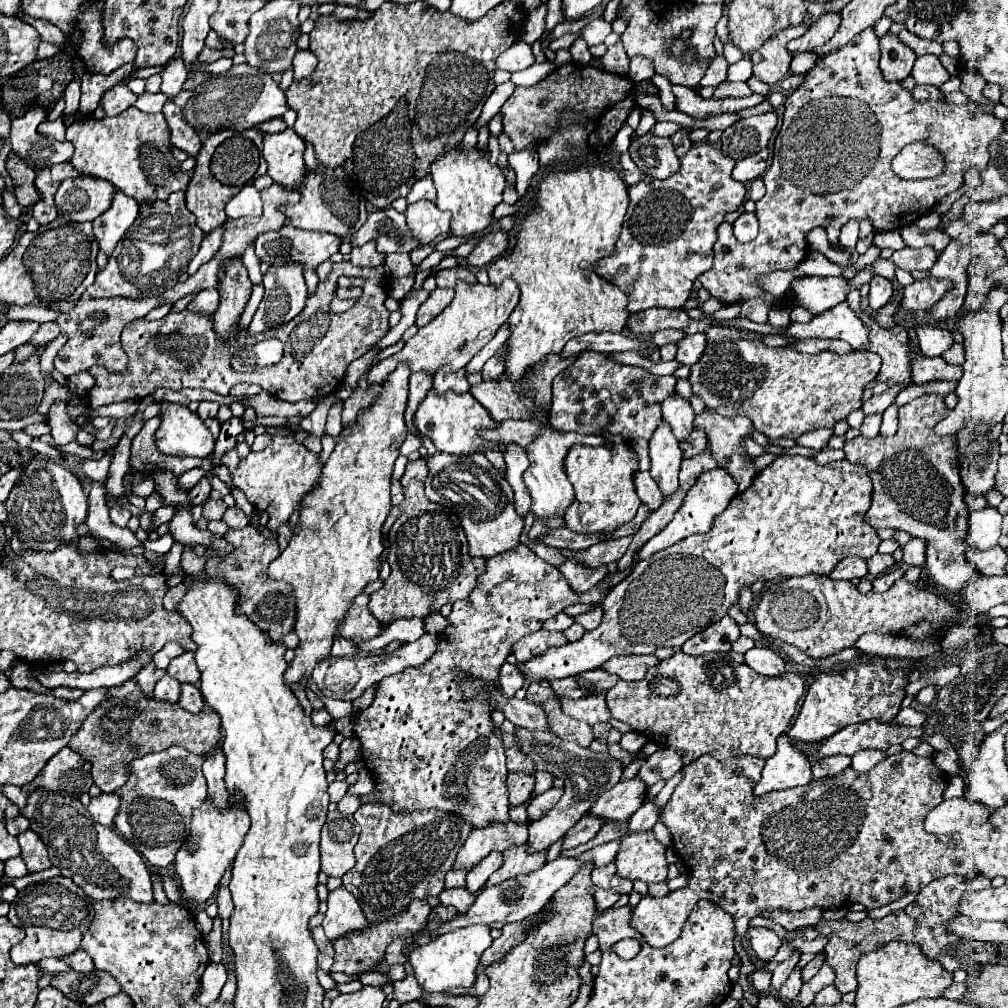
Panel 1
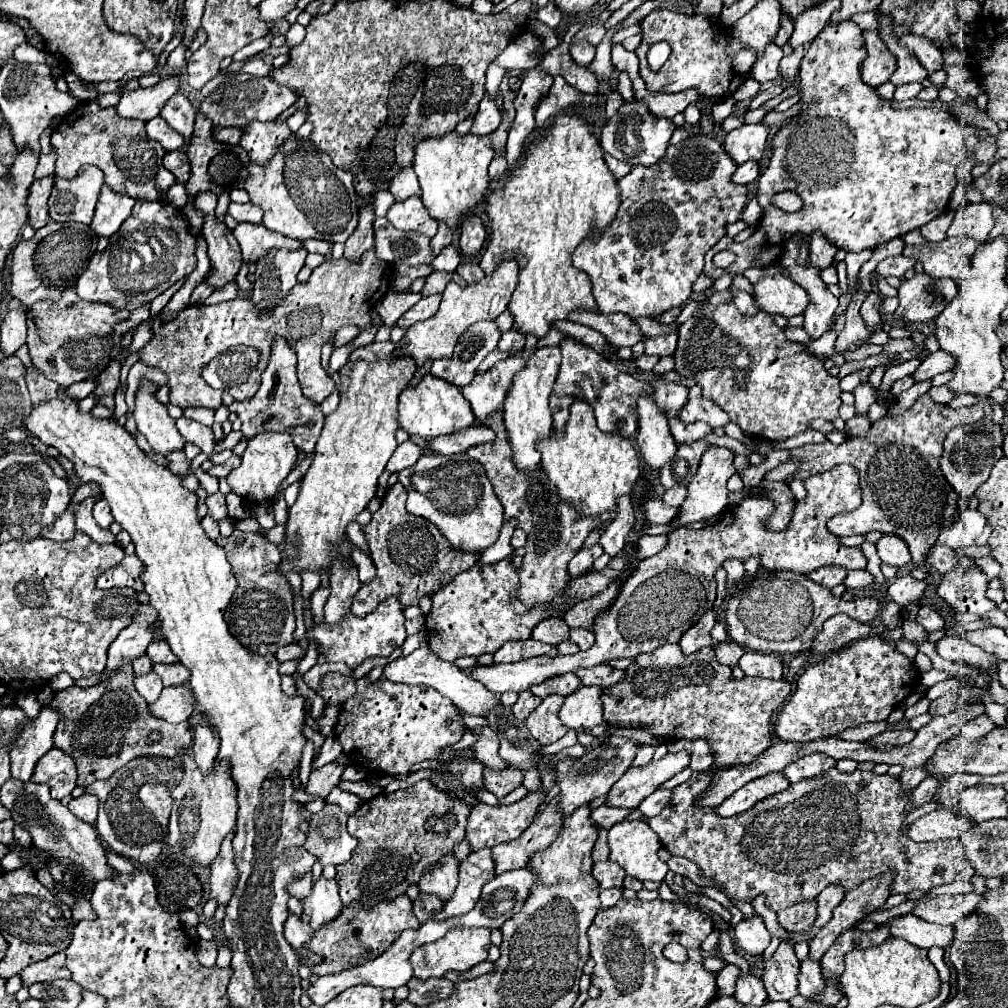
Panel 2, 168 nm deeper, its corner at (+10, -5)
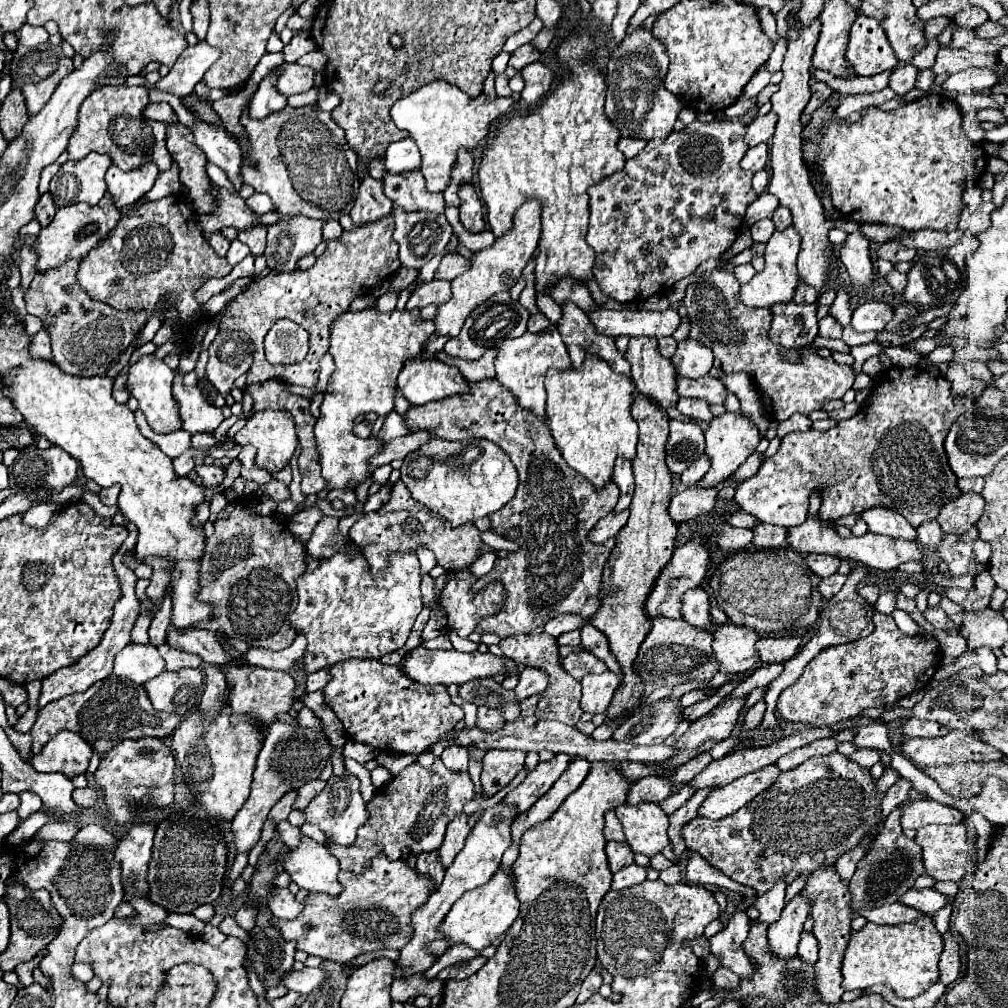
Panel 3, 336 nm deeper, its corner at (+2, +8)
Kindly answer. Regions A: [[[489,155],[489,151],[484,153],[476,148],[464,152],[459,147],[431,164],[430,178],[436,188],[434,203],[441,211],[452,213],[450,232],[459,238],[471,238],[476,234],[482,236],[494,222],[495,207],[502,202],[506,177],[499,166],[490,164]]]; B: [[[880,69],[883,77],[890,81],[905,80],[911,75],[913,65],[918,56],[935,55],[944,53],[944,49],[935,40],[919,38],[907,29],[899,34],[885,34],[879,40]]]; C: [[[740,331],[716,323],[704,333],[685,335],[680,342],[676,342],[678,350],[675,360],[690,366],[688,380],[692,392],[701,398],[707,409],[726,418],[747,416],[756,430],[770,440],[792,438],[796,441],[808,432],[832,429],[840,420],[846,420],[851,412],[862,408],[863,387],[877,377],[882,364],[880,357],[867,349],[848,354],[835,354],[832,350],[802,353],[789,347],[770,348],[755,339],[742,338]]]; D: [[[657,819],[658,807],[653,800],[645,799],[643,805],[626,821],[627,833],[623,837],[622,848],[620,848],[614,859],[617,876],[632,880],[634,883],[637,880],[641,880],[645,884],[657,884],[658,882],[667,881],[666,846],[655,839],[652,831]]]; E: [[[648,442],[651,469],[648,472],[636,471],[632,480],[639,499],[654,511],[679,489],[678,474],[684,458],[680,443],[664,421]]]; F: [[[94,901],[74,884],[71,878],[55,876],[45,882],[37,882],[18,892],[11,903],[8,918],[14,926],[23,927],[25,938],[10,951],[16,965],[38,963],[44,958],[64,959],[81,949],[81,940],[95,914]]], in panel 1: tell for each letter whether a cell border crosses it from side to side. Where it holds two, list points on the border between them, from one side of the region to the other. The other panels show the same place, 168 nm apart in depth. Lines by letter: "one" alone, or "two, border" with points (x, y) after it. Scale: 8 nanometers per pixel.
A: one
B: two, border (896, 35), (906, 45), (917, 56)
C: two, border (704, 332), (707, 340), (704, 352), (690, 366)
D: two, border (651, 830), (648, 829), (624, 836)
E: two, border (648, 471), (657, 485), (665, 499)
F: one

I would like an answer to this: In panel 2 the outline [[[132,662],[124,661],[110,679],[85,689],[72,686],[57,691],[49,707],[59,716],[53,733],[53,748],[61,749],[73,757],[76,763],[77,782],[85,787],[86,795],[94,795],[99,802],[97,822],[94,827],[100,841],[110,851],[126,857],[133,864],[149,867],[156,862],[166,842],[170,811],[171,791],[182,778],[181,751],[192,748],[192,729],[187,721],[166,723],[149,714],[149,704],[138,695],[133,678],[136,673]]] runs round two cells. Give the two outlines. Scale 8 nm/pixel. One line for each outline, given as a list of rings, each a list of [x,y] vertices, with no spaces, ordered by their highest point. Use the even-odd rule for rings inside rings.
[[[124,661],[115,670],[110,679],[100,682],[94,687],[85,689],[72,686],[57,691],[49,707],[59,716],[59,723],[53,733],[53,748],[61,749],[73,757],[76,763],[77,782],[79,787],[88,787],[94,781],[108,779],[111,774],[136,757],[158,756],[179,758],[181,751],[192,748],[192,729],[187,721],[179,724],[166,723],[149,714],[149,704],[138,695],[133,678],[136,673],[131,667],[132,662]]]
[[[146,756],[136,757],[108,779],[94,781],[85,787],[85,794],[94,795],[99,802],[94,827],[102,844],[135,865],[149,867],[156,862],[167,839],[173,803],[171,791],[181,778],[182,762],[179,758]]]

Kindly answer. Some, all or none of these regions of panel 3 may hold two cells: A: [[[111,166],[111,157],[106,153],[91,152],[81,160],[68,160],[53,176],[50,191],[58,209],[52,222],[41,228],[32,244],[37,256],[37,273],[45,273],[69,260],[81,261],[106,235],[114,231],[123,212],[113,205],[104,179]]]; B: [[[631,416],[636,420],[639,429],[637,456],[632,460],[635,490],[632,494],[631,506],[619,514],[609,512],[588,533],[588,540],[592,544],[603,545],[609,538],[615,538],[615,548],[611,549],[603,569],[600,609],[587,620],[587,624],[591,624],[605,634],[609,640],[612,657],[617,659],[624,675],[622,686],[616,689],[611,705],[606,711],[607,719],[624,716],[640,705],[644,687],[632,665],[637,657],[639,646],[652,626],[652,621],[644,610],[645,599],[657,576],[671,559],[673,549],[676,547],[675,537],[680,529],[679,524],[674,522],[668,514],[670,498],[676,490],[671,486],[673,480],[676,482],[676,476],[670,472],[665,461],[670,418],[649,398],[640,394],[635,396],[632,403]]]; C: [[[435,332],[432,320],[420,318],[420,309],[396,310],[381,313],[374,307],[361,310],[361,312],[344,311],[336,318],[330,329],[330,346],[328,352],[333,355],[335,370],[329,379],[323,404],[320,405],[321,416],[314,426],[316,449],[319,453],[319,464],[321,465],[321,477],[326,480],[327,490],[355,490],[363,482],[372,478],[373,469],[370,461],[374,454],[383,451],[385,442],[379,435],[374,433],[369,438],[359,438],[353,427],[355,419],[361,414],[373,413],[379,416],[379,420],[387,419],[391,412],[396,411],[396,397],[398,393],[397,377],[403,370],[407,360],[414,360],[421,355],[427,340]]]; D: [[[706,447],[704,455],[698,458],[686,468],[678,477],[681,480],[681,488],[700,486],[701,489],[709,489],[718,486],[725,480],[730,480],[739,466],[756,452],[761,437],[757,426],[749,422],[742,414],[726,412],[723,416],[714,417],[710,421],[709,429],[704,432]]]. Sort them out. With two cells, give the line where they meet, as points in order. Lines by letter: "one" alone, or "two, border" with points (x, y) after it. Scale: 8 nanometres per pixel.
A: two, border (107, 193), (94, 205), (78, 202), (58, 208)
B: two, border (628, 508), (628, 518), (616, 533), (616, 537)
C: one
D: two, border (704, 455), (709, 461), (708, 468), (696, 484)

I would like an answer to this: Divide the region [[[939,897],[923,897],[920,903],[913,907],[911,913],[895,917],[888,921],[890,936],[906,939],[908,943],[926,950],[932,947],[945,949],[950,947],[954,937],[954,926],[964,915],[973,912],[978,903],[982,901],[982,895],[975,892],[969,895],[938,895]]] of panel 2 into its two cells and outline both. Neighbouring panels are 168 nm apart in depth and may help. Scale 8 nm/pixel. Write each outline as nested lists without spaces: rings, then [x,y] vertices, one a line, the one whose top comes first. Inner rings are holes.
[[[975,892],[969,895],[938,895],[939,897],[923,897],[913,907],[913,915],[923,921],[939,925],[955,926],[964,915],[973,912],[982,895]]]
[[[913,912],[888,921],[890,936],[906,939],[908,943],[926,950],[932,947],[950,947],[954,937],[954,926],[939,925],[923,921]]]

